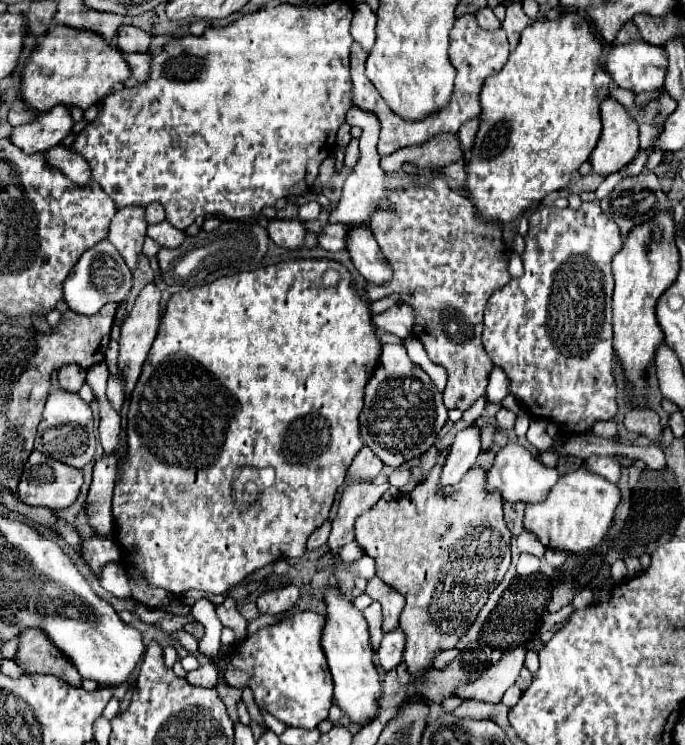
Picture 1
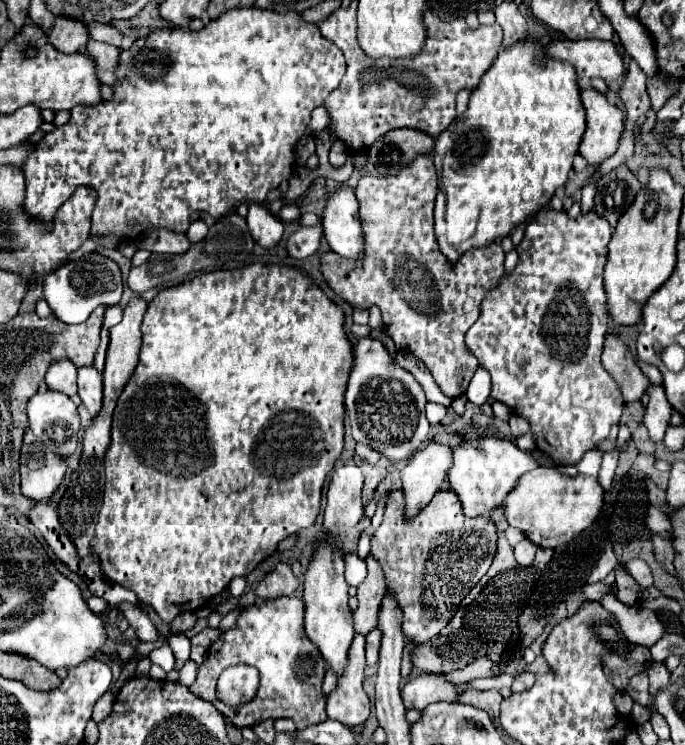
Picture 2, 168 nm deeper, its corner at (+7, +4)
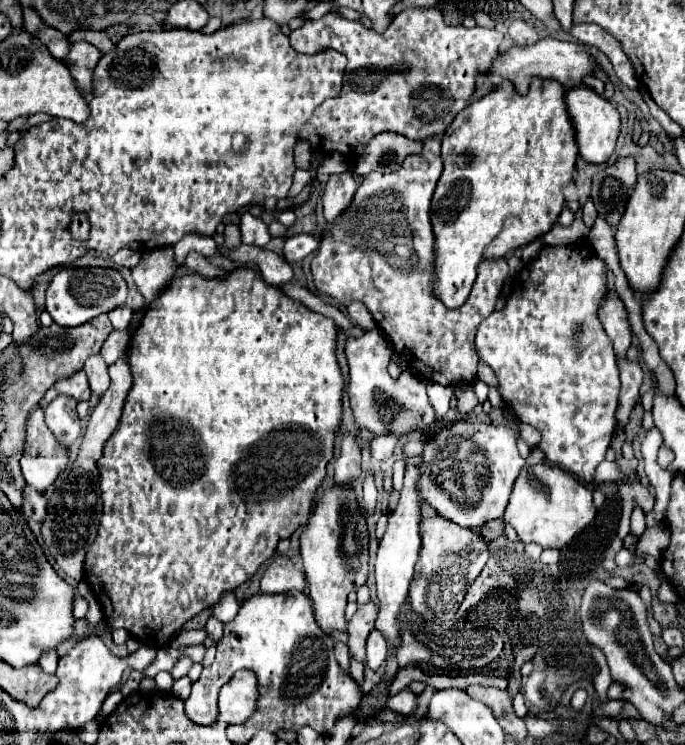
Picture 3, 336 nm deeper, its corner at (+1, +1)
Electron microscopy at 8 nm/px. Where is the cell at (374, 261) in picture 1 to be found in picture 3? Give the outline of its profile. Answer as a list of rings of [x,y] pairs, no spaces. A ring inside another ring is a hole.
[[[350,171],[344,173],[334,173],[328,177],[328,183],[324,187],[324,195],[322,195],[322,203],[324,203],[324,217],[332,223],[336,221],[338,215],[342,215],[342,211],[350,205],[352,195],[356,193],[358,183],[354,181]]]

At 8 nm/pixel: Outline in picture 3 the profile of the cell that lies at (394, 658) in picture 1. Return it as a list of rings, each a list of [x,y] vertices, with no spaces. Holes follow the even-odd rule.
[[[374,629],[366,643],[366,665],[376,671],[386,661],[386,651],[388,647],[384,643],[384,635],[380,635],[380,631]]]

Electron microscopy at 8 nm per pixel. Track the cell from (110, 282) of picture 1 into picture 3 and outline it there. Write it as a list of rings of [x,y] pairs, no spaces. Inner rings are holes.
[[[84,267],[84,269],[62,269],[54,275],[54,279],[46,291],[45,310],[52,319],[62,327],[78,327],[86,321],[98,317],[100,313],[108,313],[114,307],[126,301],[126,281],[116,269],[102,267]]]

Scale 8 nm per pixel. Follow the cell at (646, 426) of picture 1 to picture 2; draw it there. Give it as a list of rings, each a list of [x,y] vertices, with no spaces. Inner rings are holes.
[[[606,334],[602,364],[610,372],[610,376],[616,380],[624,396],[624,402],[626,404],[640,402],[640,398],[650,386],[650,380],[648,376],[644,376],[634,356],[630,354],[630,350],[612,334]]]

